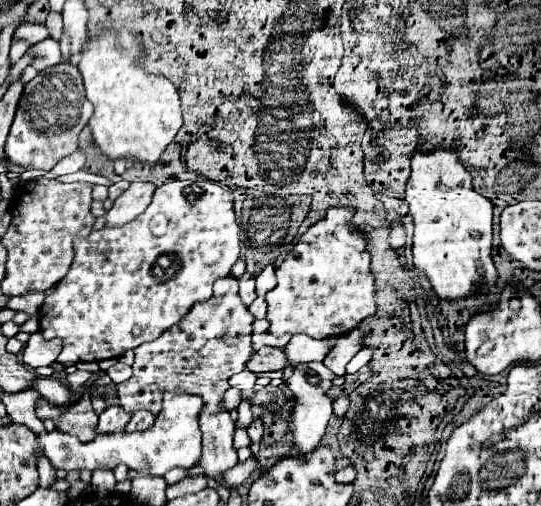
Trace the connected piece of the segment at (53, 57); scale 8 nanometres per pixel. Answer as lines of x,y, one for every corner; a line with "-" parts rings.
47,38
39,44
33,44
29,48
29,52
35,54
35,60
33,60
33,66
37,70
45,70
49,66
55,66
61,62
61,50
59,50
59,42
53,40
53,38

